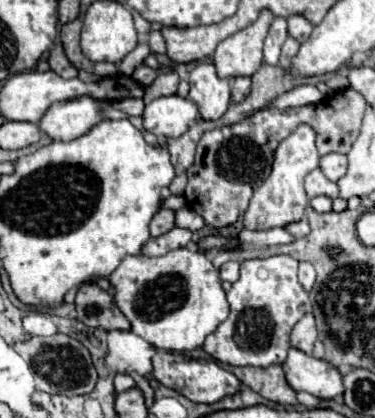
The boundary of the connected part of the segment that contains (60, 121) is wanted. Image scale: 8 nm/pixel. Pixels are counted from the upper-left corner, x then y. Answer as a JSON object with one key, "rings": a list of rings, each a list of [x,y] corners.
{"rings":[[[81,96],[49,106],[43,120],[39,120],[39,128],[51,140],[67,142],[87,134],[101,120],[103,116],[97,102],[91,96]]]}

